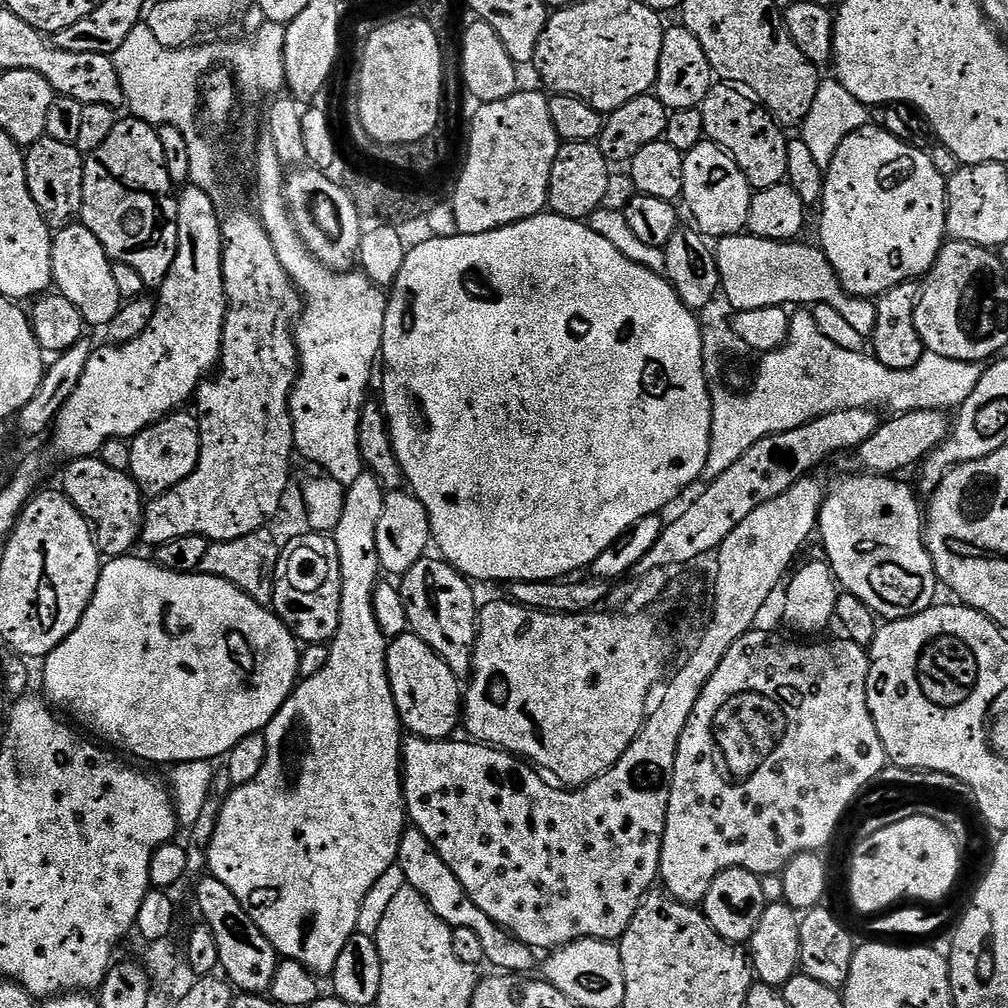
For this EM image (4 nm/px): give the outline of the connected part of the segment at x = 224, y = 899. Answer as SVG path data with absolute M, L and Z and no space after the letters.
M206 874L197 879L195 886L198 908L205 925L214 934L214 942L218 942L220 968L228 983L244 994L267 993L274 982L278 963L278 953L272 943L265 938L262 930L258 930L258 926L254 926L250 914L242 910L238 898L234 898L234 894L230 894L222 882Z

